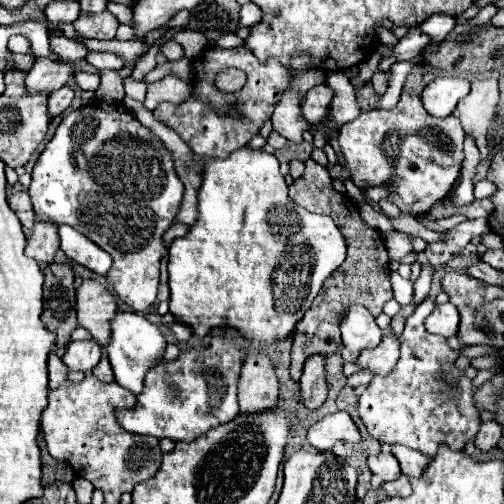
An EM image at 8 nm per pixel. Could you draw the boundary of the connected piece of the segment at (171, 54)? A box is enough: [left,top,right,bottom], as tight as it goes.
[158,39,184,61]

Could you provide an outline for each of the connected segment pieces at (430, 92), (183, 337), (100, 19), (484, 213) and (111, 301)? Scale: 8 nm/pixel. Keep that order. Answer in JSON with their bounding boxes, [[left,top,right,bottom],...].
[[422,77,470,117],[172,321,192,341],[74,11,118,39],[458,199,494,219],[76,279,116,347]]

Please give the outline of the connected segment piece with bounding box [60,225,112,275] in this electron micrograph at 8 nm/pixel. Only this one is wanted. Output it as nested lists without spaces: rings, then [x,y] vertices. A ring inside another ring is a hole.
[[[60,225],[60,249],[68,259],[92,269],[98,275],[106,275],[112,267],[112,257],[102,247],[96,247],[96,243],[88,237],[80,235],[74,227]]]

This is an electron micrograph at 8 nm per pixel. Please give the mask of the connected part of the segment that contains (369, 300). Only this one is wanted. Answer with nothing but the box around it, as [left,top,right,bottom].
[290,161,392,381]

